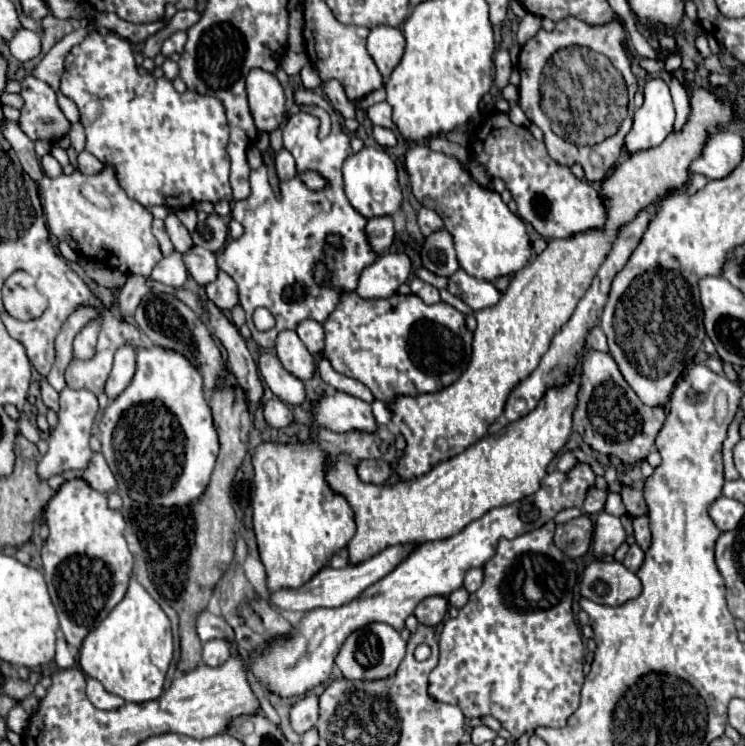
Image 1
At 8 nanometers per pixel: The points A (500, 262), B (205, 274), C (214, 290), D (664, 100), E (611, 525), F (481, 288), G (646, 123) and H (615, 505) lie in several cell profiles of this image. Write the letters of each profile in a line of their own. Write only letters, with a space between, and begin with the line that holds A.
A
B
C
D G
E
F
H

